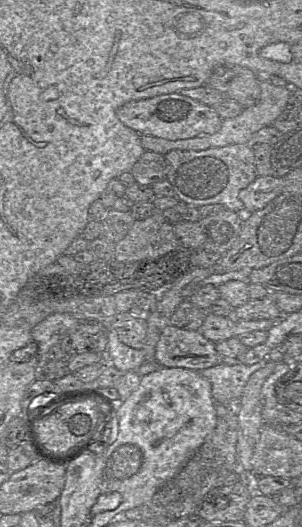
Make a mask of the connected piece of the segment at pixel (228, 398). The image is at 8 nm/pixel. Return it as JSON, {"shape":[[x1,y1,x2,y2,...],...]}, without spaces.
{"shape":[[267,357,263,361,252,365,227,365,221,362,199,372,207,379,212,388,212,397,216,404,228,405,236,413,236,404,250,376,266,365]]}

